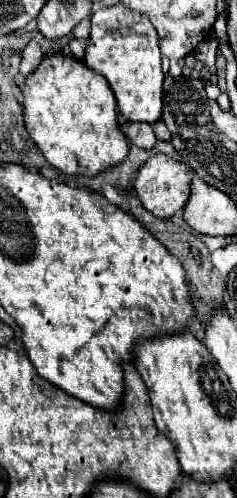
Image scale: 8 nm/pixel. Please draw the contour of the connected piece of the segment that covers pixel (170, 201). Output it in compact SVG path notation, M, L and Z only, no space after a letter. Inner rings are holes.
M154 154L140 168L134 188L136 188L140 202L144 204L144 208L148 212L152 212L156 218L172 218L190 200L190 182L192 182L190 174L192 174L192 170L184 162L178 162L166 154Z

